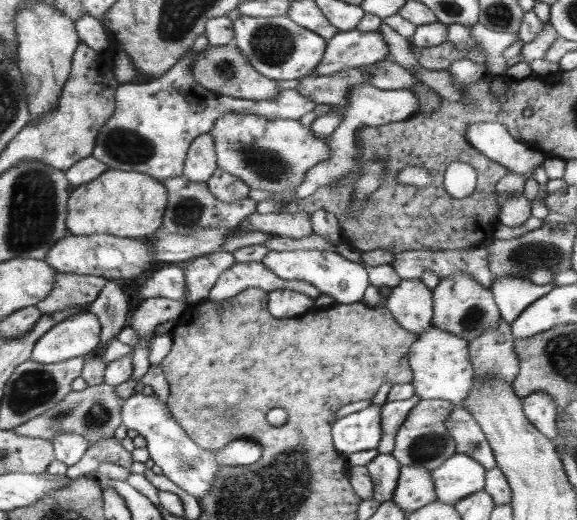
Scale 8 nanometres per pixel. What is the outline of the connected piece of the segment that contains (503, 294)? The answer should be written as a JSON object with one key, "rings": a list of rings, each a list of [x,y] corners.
{"rings":[[[505,275],[492,278],[490,291],[498,308],[501,321],[508,325],[531,302],[556,287],[554,283],[533,284],[530,280]]]}

